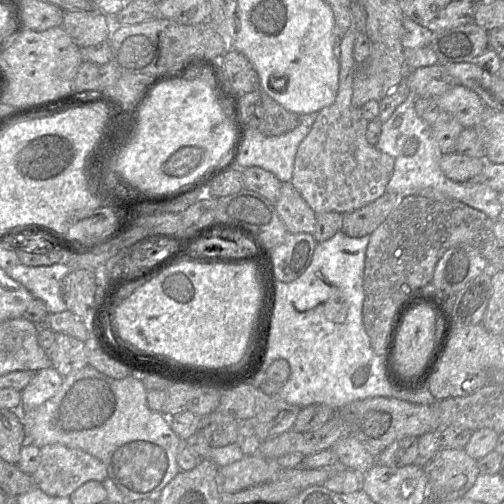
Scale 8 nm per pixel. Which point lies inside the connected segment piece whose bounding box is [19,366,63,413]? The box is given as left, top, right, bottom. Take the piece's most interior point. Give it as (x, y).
(46, 382)

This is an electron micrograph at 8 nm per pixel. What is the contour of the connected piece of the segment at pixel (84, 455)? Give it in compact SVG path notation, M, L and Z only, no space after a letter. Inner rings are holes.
M48 444L40 448L40 463L32 477L35 485L46 495L70 497L74 491L90 480L102 483L108 478L108 473L102 461L81 449L62 444Z

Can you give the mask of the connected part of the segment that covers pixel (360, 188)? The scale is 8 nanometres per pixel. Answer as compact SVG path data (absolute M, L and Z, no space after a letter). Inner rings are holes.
M353 29L342 37L338 51L340 71L336 99L333 104L318 112L295 157L291 183L316 214L343 214L366 206L387 191L394 170L394 158L367 141L369 121L363 117L361 108L352 104L357 67L353 57L356 37L357 32Z

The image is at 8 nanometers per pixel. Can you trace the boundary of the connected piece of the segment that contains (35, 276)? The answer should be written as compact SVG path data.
M22 263L4 270L12 279L26 287L35 299L42 300L48 313L59 313L67 310L60 295L60 281L73 267L66 264L49 266L26 266Z

